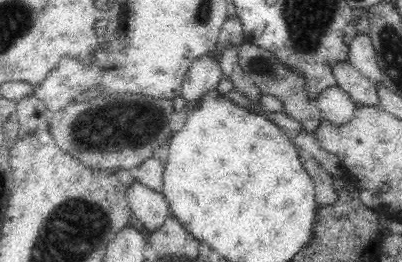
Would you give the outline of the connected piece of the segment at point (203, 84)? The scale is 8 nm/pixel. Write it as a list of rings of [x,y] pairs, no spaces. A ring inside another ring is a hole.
[[[211,54],[202,55],[186,71],[183,77],[181,96],[186,103],[194,103],[210,89],[217,89],[223,78],[221,64]]]

